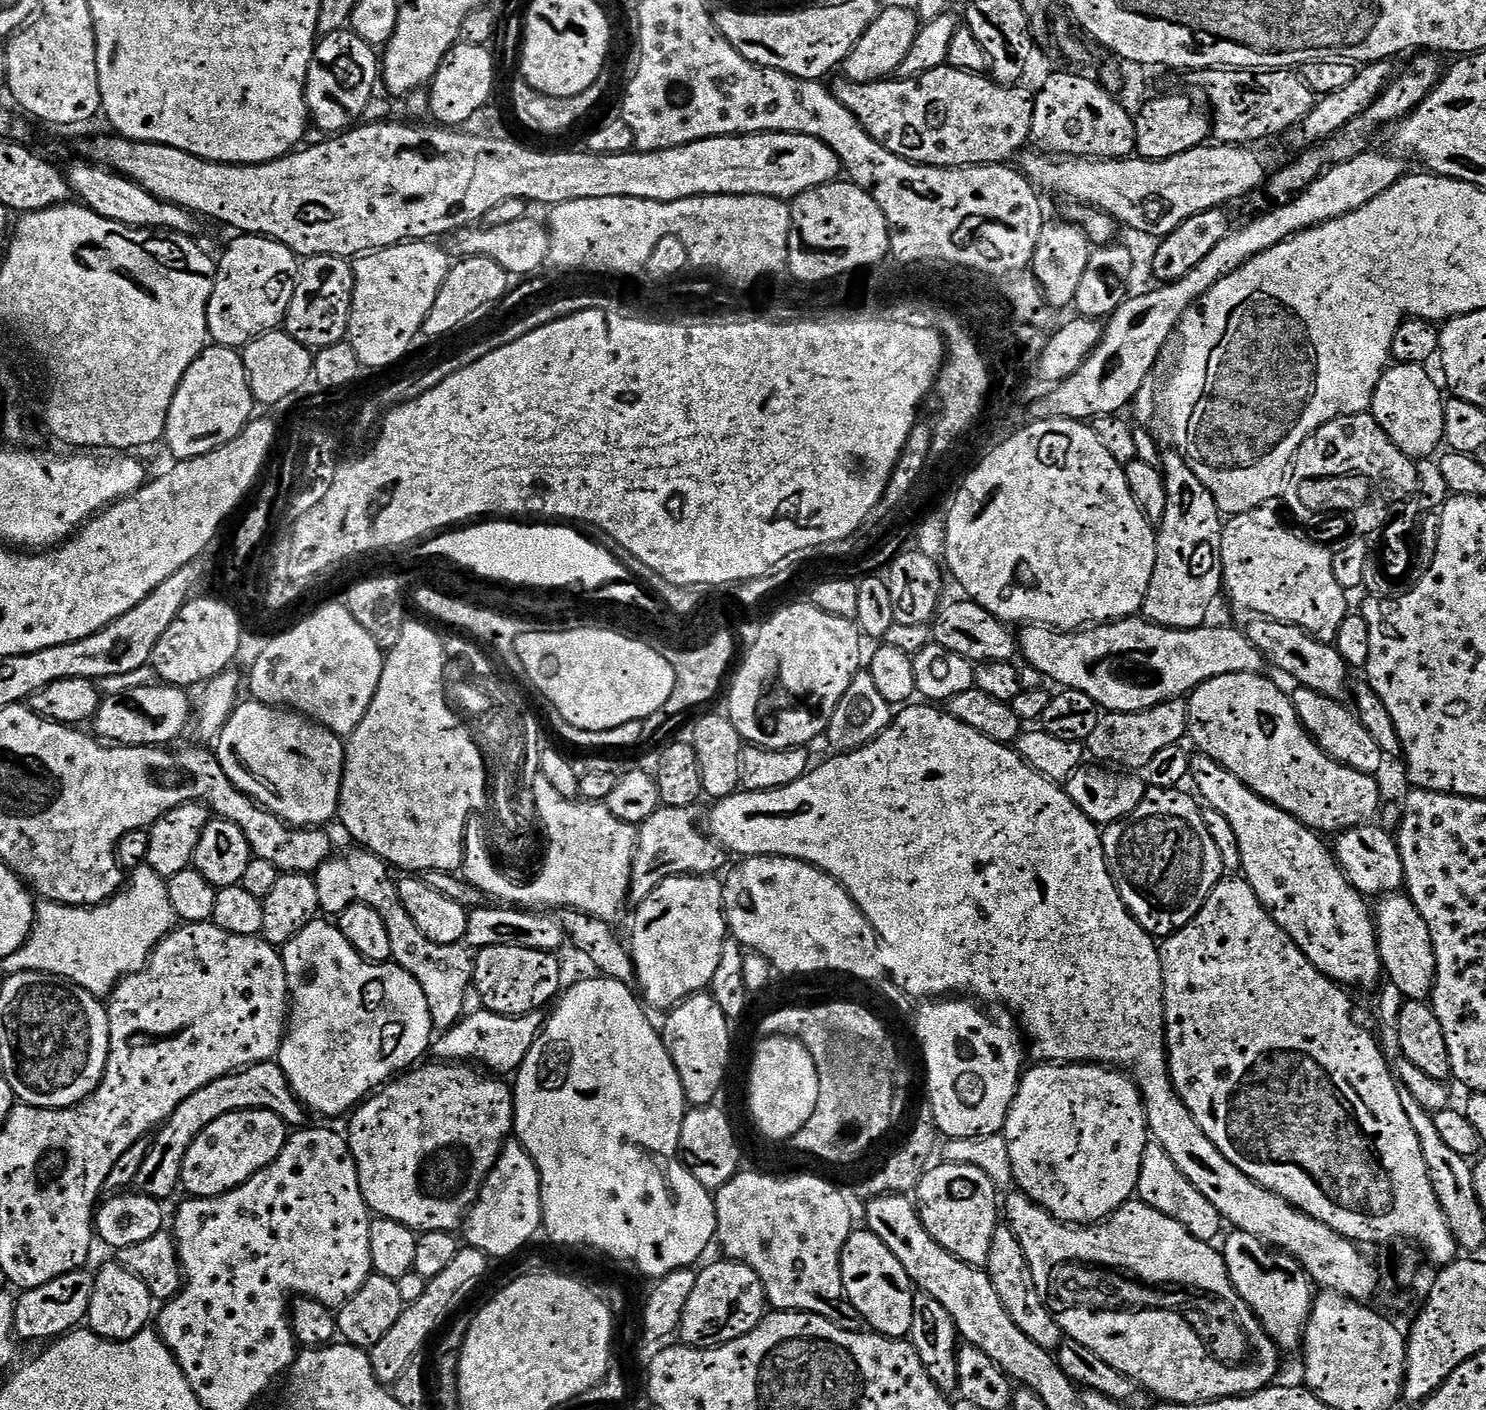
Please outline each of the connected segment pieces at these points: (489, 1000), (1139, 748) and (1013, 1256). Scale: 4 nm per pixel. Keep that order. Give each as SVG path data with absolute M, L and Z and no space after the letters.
M490 946L489 948L479 949L474 956L474 967L472 970L472 979L474 981L474 992L480 995L480 1000L485 1009L489 1012L497 1012L503 1016L524 1016L527 1012L535 1012L543 1009L543 1004L551 1005L553 1001L557 999L560 988L560 964L556 961L557 957L550 952L539 952L538 950L530 950L529 948L523 948L522 946Z
M1177 698L1141 712L1104 712L1098 726L1094 726L1094 734L1090 734L1090 738L1086 741L1086 748L1091 755L1093 752L1100 759L1097 761L1105 765L1139 770L1159 751L1179 745L1187 736L1188 701Z
M997 1223L990 1242L990 1258L986 1271L990 1282L994 1282L994 1290L998 1290L998 1298L1002 1298L1002 1306L1006 1306L1006 1314L1014 1318L1014 1326L1018 1326L1018 1330L1022 1330L1022 1334L1026 1334L1030 1342L1049 1350L1055 1349L1062 1339L1060 1327L1049 1314L1048 1307L1034 1286L1034 1278L1030 1274L1030 1266L1022 1250L1022 1242L1018 1242L1014 1230L1009 1228L1007 1223Z

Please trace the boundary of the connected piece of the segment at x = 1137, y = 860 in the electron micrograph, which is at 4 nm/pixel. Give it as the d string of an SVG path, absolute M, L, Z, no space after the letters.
M1149 787L1144 793L1142 802L1134 809L1131 814L1124 820L1116 820L1113 824L1107 825L1103 829L1102 839L1104 841L1104 856L1108 859L1108 873L1111 874L1112 880L1116 883L1116 889L1120 892L1124 904L1128 907L1128 913L1134 917L1137 922L1144 927L1146 931L1154 938L1167 938L1172 935L1178 928L1186 927L1202 910L1206 898L1214 890L1214 886L1225 875L1226 869L1222 866L1222 858L1218 854L1218 846L1210 840L1210 834L1202 822L1200 813L1200 804L1195 799L1191 800L1186 793L1182 792L1179 787L1174 788L1154 788Z

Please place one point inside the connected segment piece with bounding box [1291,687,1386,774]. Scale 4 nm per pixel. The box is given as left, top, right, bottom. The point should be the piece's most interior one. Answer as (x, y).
(1338, 731)

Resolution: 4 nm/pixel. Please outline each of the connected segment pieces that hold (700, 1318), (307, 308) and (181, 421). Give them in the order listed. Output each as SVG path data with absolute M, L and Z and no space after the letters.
M720 1258L717 1264L703 1268L697 1271L694 1290L686 1298L678 1336L690 1348L717 1348L757 1328L766 1315L766 1297L758 1276L737 1260Z
M309 256L300 264L294 294L284 316L283 331L289 332L310 350L330 348L348 335L352 295L353 265L342 256Z
M205 347L186 370L170 402L163 443L172 451L171 459L176 462L193 460L238 438L253 419L252 408L254 401L243 355L235 348Z

